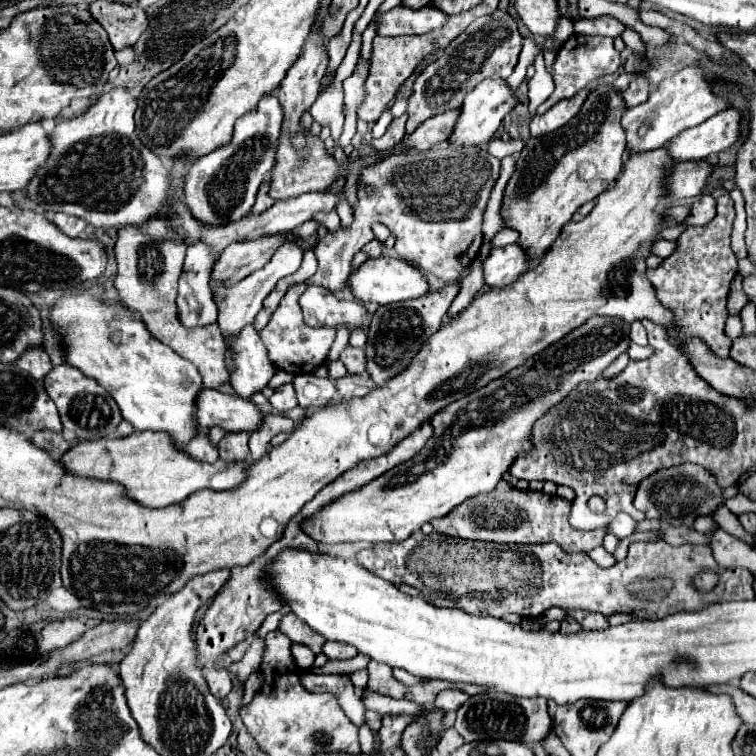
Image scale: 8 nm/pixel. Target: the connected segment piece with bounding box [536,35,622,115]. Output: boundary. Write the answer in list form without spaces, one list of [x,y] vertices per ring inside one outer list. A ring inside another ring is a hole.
[[[572,35],[556,53],[554,65],[552,65],[552,79],[554,79],[554,93],[536,109],[536,113],[542,115],[556,105],[558,101],[566,97],[574,97],[580,89],[584,89],[590,81],[600,79],[604,75],[612,75],[620,69],[620,53],[614,49],[614,39],[612,37],[588,37],[588,35]]]

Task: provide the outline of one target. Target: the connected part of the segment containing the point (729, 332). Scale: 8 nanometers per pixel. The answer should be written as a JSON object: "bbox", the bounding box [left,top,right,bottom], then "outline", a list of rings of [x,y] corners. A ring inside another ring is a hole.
{"bbox":[724,315,742,339],"outline":[[[738,315],[728,317],[724,333],[726,333],[726,337],[730,337],[730,339],[736,339],[738,335],[742,335],[742,323],[740,323],[740,317],[738,317]]]}

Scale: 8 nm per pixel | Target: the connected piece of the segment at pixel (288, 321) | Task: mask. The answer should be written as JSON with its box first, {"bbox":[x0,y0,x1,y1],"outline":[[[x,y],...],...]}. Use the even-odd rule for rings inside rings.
{"bbox":[260,283,336,375],"outline":[[[300,283],[300,285],[294,285],[288,289],[288,293],[282,297],[278,309],[272,313],[268,325],[260,331],[262,341],[268,349],[270,361],[276,363],[278,369],[290,371],[294,375],[312,373],[314,367],[322,365],[326,361],[326,355],[328,355],[328,351],[334,343],[334,337],[336,337],[336,331],[330,331],[330,327],[324,327],[322,331],[306,327],[306,323],[302,319],[302,309],[298,307],[298,295],[300,295],[302,287],[306,287],[306,285]]]}

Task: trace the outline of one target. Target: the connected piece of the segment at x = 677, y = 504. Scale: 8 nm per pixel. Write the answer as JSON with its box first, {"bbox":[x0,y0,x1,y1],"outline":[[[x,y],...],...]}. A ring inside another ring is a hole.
{"bbox":[634,463,722,527],"outline":[[[686,463],[682,467],[670,467],[666,471],[658,471],[650,479],[640,481],[636,487],[636,495],[634,495],[634,507],[644,511],[648,519],[662,515],[664,521],[670,525],[690,527],[698,515],[710,515],[722,503],[720,491],[722,489],[716,485],[714,475],[702,471],[702,467],[698,465]],[[668,503],[670,507],[666,507]]]}

